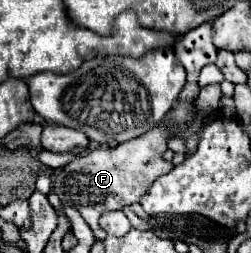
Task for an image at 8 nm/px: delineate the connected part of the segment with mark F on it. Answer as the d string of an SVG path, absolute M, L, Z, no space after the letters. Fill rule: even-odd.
M176 102L170 108L168 116L164 116L164 120L156 128L152 128L152 132L146 132L136 140L122 142L116 148L94 148L90 154L80 156L74 162L60 168L52 182L54 192L58 194L62 204L78 210L80 216L88 222L88 226L96 230L96 222L104 212L122 210L138 202L158 176L174 168L170 162L162 158L162 154L166 152L168 140L174 138L184 124L192 122L192 118L194 118L194 104Z

